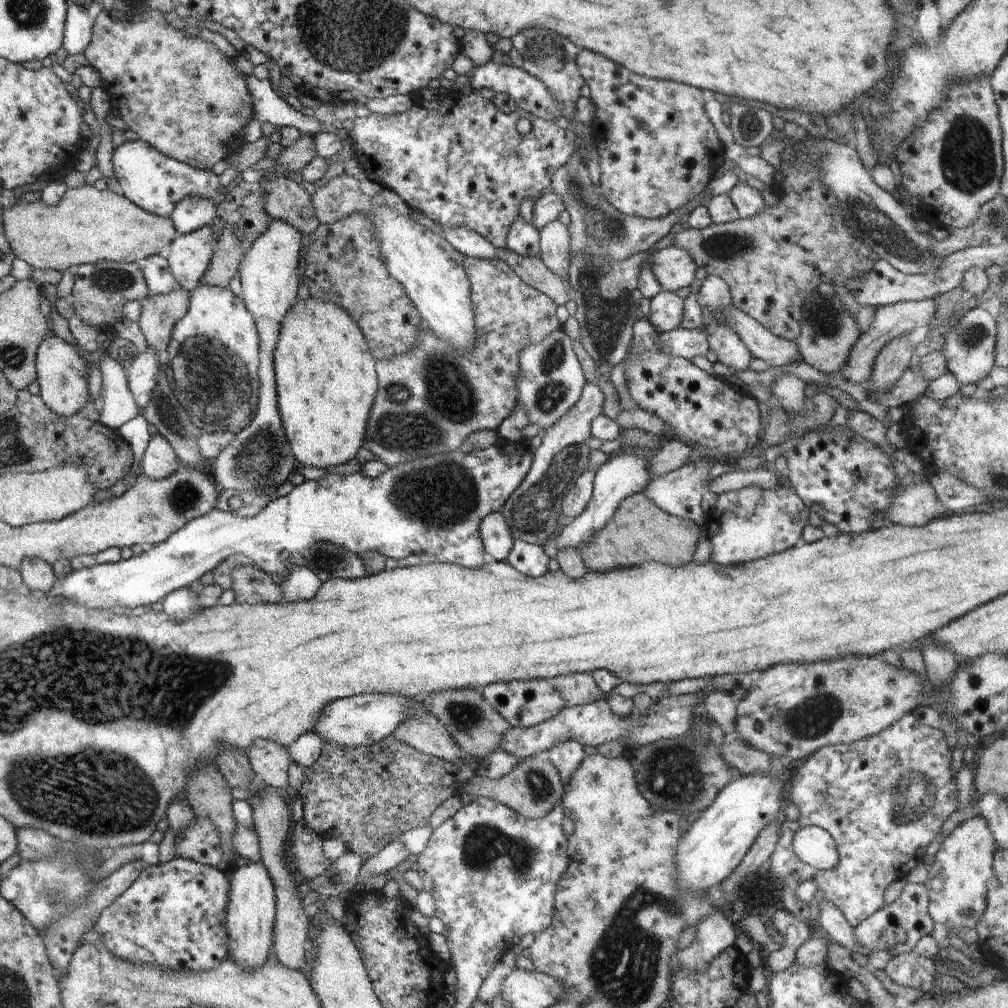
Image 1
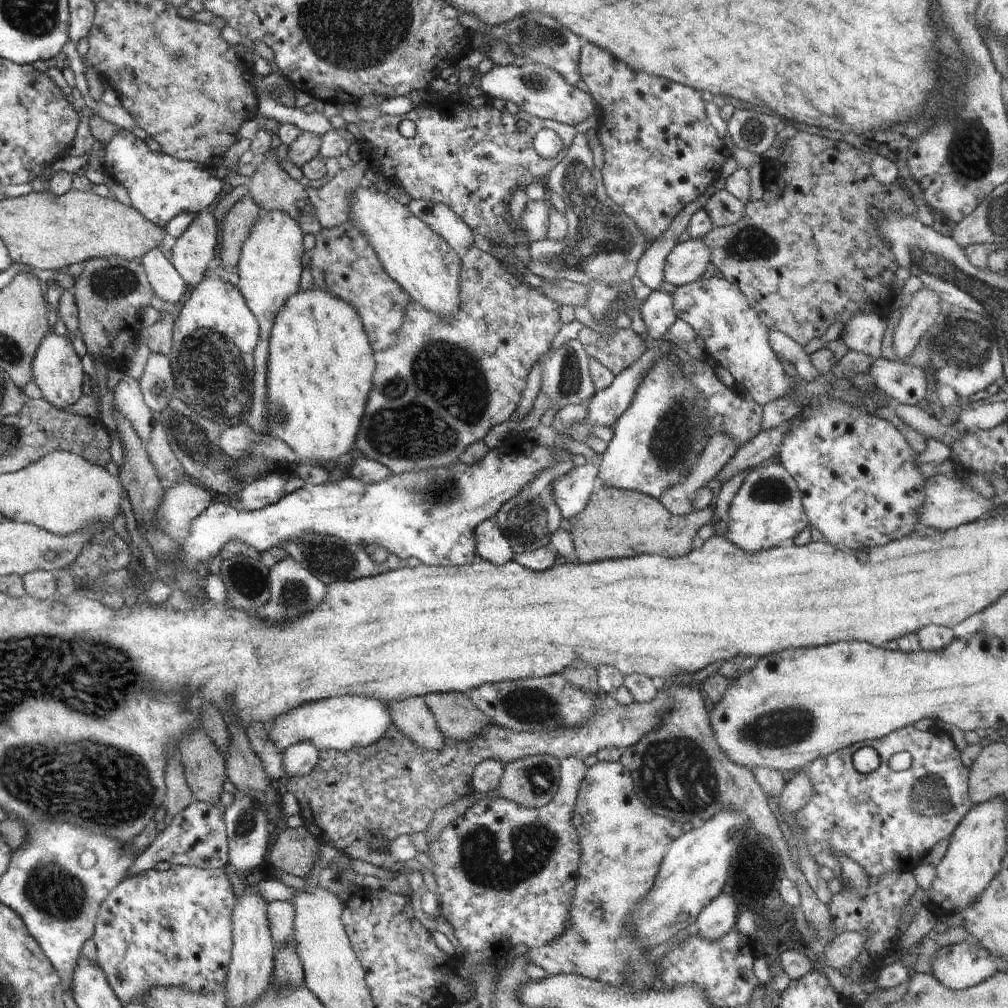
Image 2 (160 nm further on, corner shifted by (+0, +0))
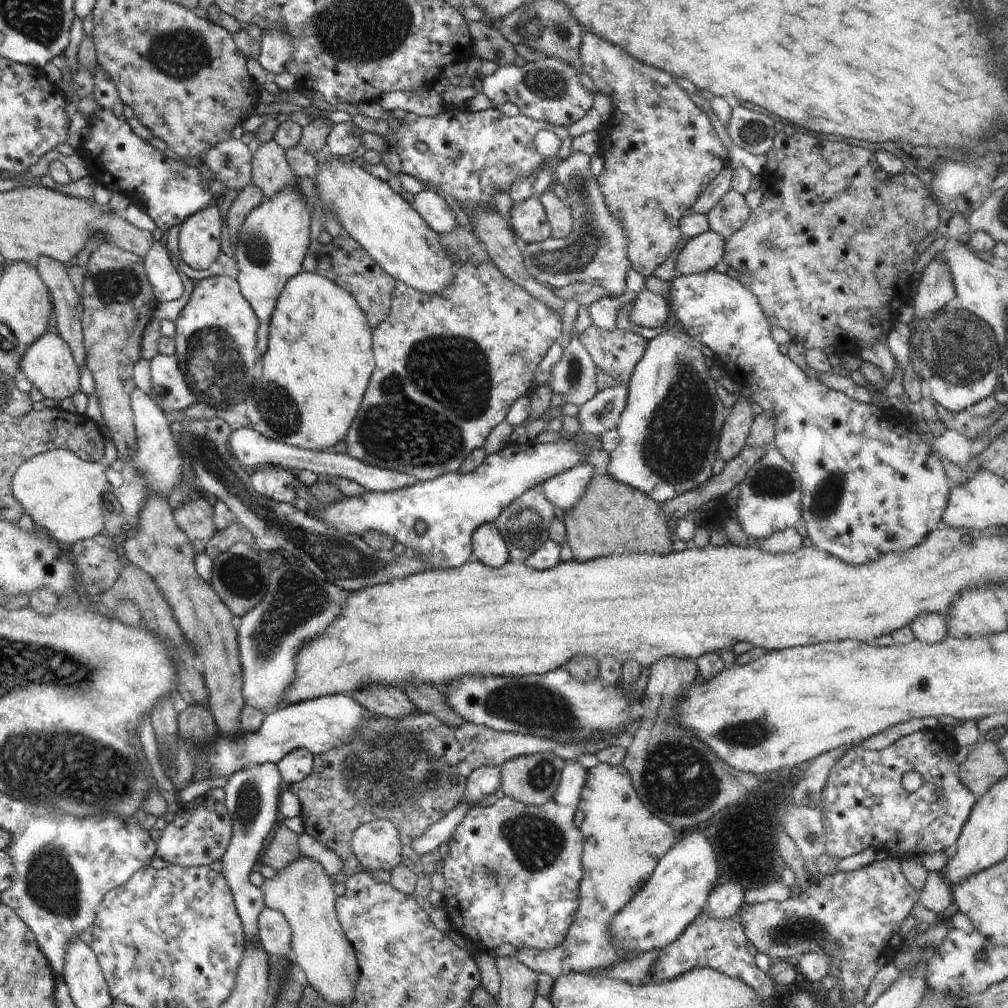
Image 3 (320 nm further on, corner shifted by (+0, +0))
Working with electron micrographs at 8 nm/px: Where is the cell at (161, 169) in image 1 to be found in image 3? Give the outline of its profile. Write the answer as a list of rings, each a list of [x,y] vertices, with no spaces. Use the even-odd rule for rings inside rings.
[[[78,64],[73,77],[78,96],[92,96],[96,100],[96,110],[90,116],[89,133],[81,144],[82,150],[92,156],[96,166],[100,162],[104,172],[110,174],[112,184],[107,187],[111,191],[128,196],[131,203],[150,215],[162,234],[172,226],[180,227],[190,216],[208,207],[215,194],[212,193],[208,181],[202,178],[198,168],[168,157],[166,153],[152,147],[149,142],[144,142],[130,130],[122,114],[125,105],[119,98],[118,86],[112,81],[110,74],[104,72],[104,68],[98,65],[90,70]]]

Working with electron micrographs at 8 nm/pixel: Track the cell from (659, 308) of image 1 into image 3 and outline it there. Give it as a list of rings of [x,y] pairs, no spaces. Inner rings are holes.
[[[645,289],[637,294],[635,301],[630,314],[633,324],[658,330],[669,323],[672,311],[668,299]]]

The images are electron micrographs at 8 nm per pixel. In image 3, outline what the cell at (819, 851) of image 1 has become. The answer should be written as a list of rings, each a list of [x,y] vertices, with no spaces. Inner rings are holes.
[[[889,856],[886,860],[876,860],[860,870],[853,872],[834,872],[822,880],[811,877],[810,888],[800,896],[789,897],[784,902],[767,901],[754,905],[743,904],[738,912],[746,939],[758,950],[764,952],[773,961],[788,960],[797,965],[804,954],[810,952],[834,952],[836,942],[840,942],[842,952],[836,962],[830,966],[829,974],[838,979],[842,986],[844,1004],[854,1004],[864,999],[874,976],[885,966],[893,962],[896,954],[905,948],[904,936],[900,926],[911,914],[914,904],[919,900],[916,891],[901,870],[898,857]]]

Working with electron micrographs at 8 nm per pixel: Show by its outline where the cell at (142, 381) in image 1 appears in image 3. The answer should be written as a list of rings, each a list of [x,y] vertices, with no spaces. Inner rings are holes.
[[[157,355],[149,361],[152,390],[148,396],[164,413],[184,410],[196,403],[196,398],[179,368],[174,355]]]

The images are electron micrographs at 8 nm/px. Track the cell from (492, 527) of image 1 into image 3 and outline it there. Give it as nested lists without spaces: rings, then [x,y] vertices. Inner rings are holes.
[[[494,523],[482,524],[472,536],[473,559],[501,568],[509,561],[508,546]]]

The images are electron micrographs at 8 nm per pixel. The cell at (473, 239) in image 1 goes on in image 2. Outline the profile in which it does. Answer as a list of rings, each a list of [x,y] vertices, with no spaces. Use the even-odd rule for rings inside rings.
[[[412,199],[407,206],[416,218],[426,223],[454,250],[468,250],[474,246],[472,229],[445,204],[432,204],[426,199]]]

